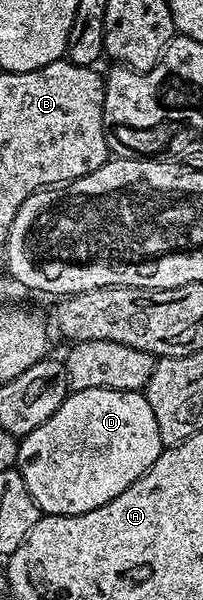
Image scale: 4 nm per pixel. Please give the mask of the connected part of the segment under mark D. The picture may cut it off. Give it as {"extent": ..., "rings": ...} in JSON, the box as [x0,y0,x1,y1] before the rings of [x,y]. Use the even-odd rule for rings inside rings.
{"extent":[16,389,164,515],"rings":[[[80,389],[70,391],[60,409],[44,425],[21,436],[16,469],[24,477],[24,485],[28,485],[28,493],[32,493],[42,515],[79,515],[108,505],[112,497],[120,497],[128,485],[148,473],[162,450],[164,444],[160,425],[156,425],[156,413],[152,413],[152,405],[148,405],[142,391]]]}

